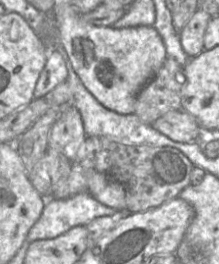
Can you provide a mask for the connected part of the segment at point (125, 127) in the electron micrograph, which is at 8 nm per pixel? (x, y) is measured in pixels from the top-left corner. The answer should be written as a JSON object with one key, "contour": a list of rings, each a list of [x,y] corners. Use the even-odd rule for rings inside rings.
{"contour":[[[59,43],[55,48],[64,58],[68,71],[67,82],[73,92],[72,105],[74,105],[81,114],[87,137],[104,136],[123,144],[151,145],[157,147],[168,146],[177,148],[177,141],[170,139],[166,135],[154,129],[151,125],[145,124],[135,113],[119,114],[104,107],[82,83],[81,79],[72,68],[71,62],[64,48]]]}

